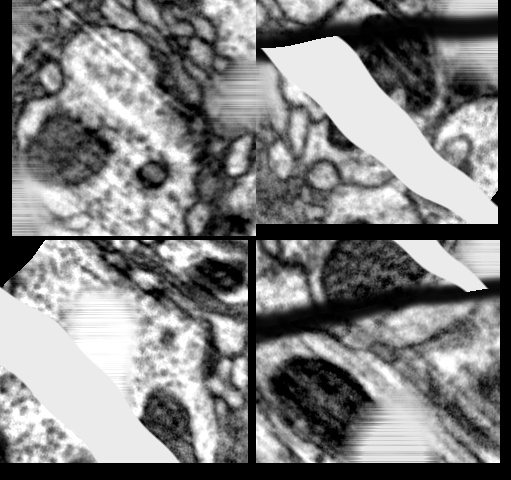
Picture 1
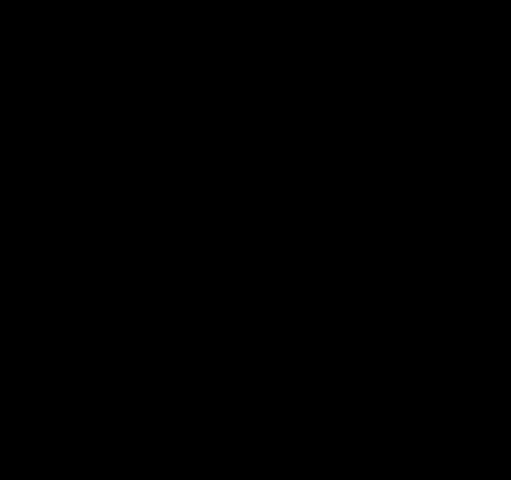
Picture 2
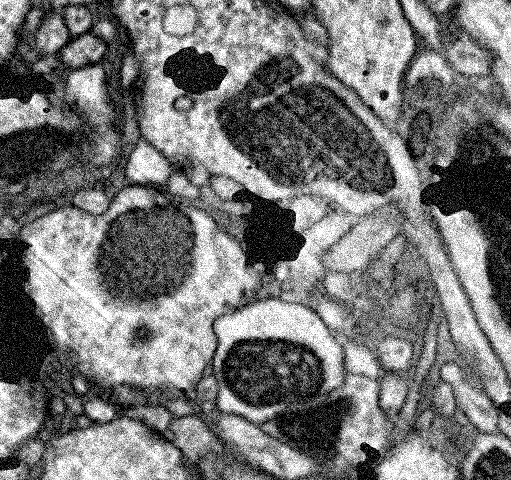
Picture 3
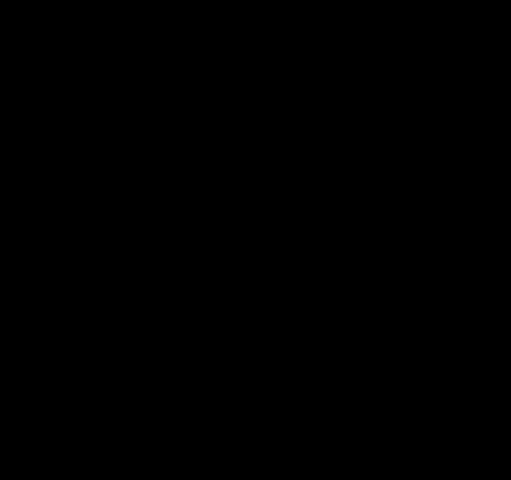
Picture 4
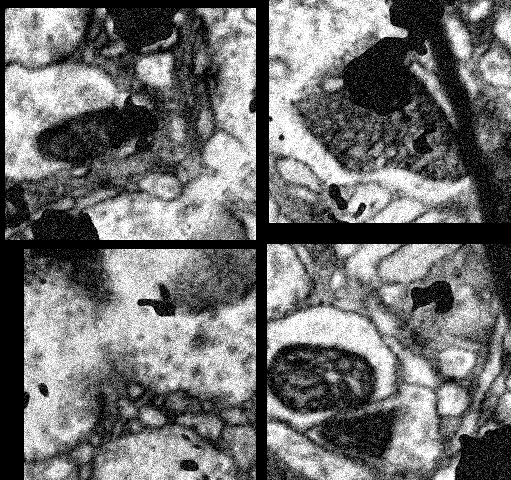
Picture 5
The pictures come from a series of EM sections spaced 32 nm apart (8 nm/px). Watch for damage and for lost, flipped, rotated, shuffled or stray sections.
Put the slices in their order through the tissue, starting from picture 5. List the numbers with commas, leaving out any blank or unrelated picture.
5, 3, 1

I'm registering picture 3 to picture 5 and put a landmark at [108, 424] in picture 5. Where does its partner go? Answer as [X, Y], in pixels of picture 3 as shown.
[57, 421]

